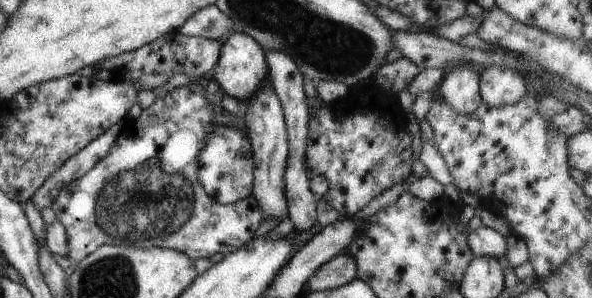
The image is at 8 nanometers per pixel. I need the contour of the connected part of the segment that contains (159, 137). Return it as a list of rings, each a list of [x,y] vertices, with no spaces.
[[[189,81],[186,85],[171,89],[163,97],[155,98],[148,107],[140,109],[138,117],[126,120],[108,153],[90,171],[60,190],[51,209],[65,229],[66,257],[73,264],[104,244],[136,249],[170,248],[194,260],[209,258],[214,253],[229,254],[252,239],[259,222],[259,212],[252,197],[231,204],[219,204],[212,201],[199,181],[196,181],[197,157],[214,126],[233,126],[246,134],[241,114],[230,114],[220,105],[210,104],[203,92],[204,87]]]

